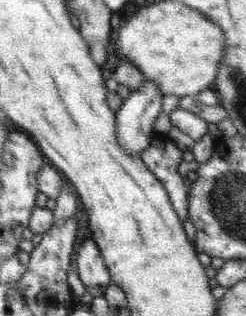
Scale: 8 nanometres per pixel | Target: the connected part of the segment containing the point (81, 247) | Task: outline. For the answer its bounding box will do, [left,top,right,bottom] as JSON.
[75,239,113,297]

